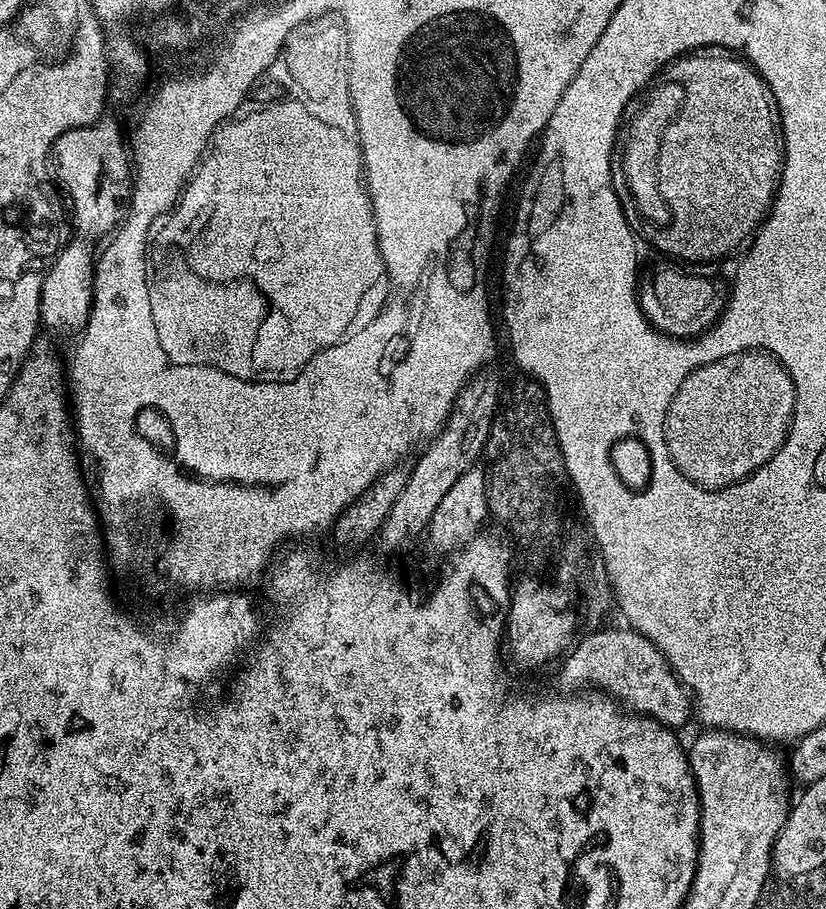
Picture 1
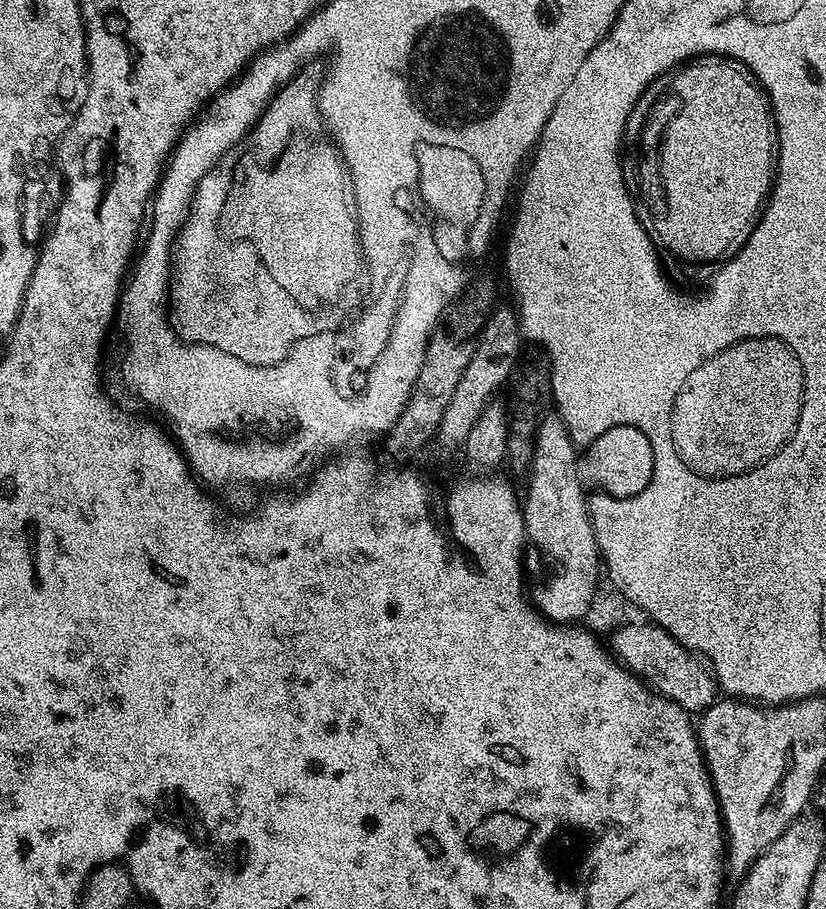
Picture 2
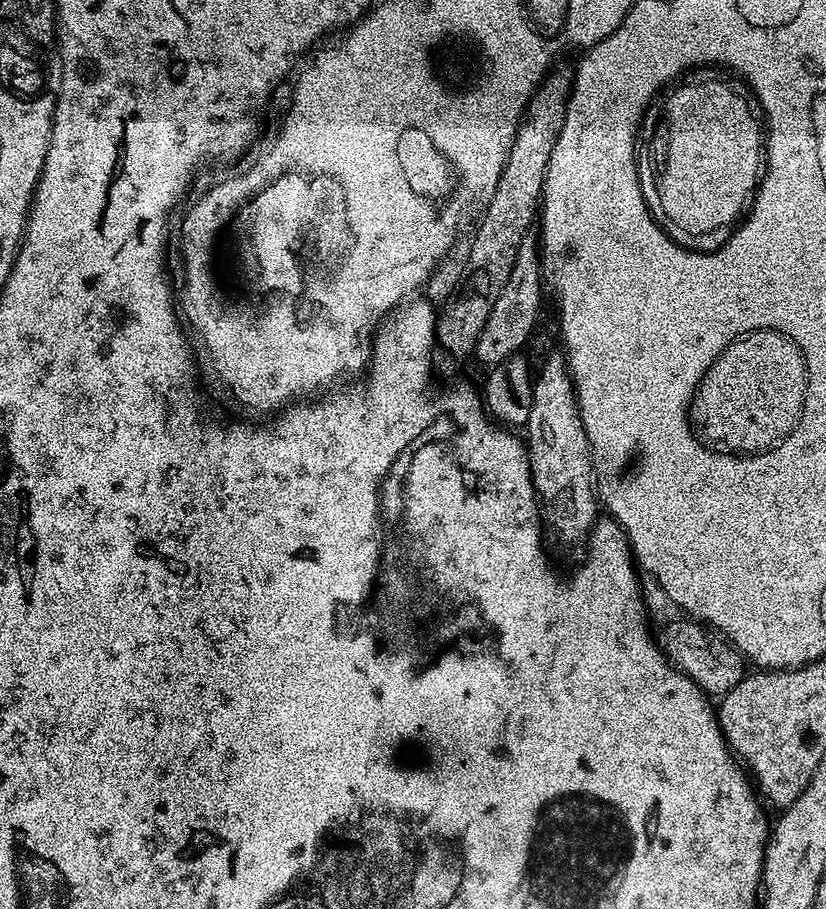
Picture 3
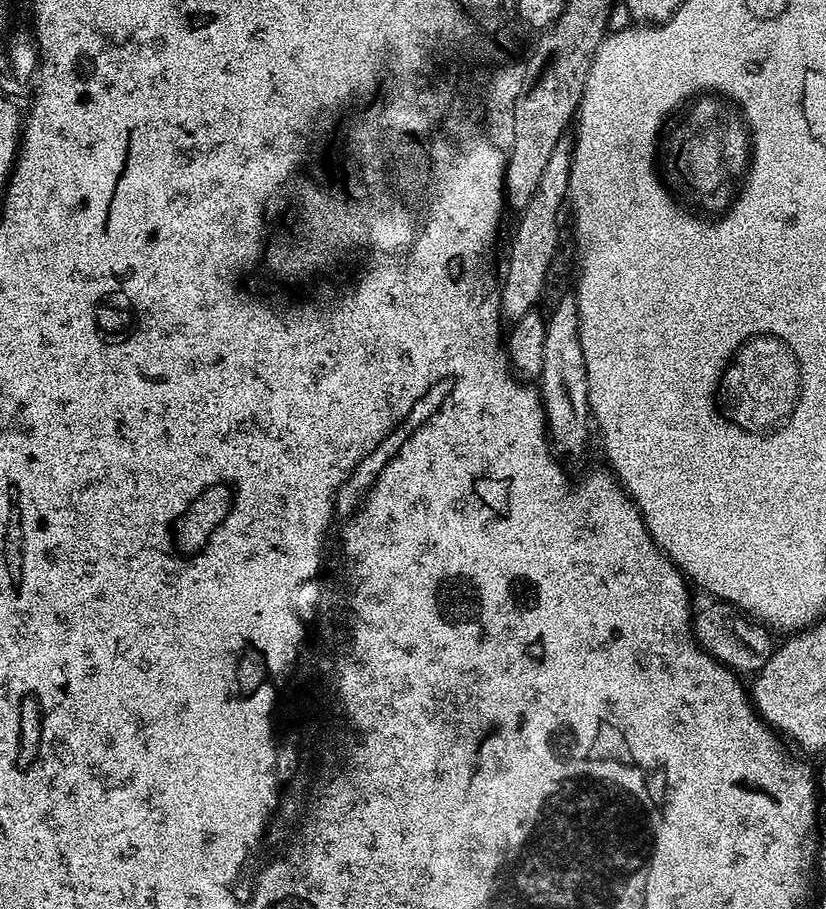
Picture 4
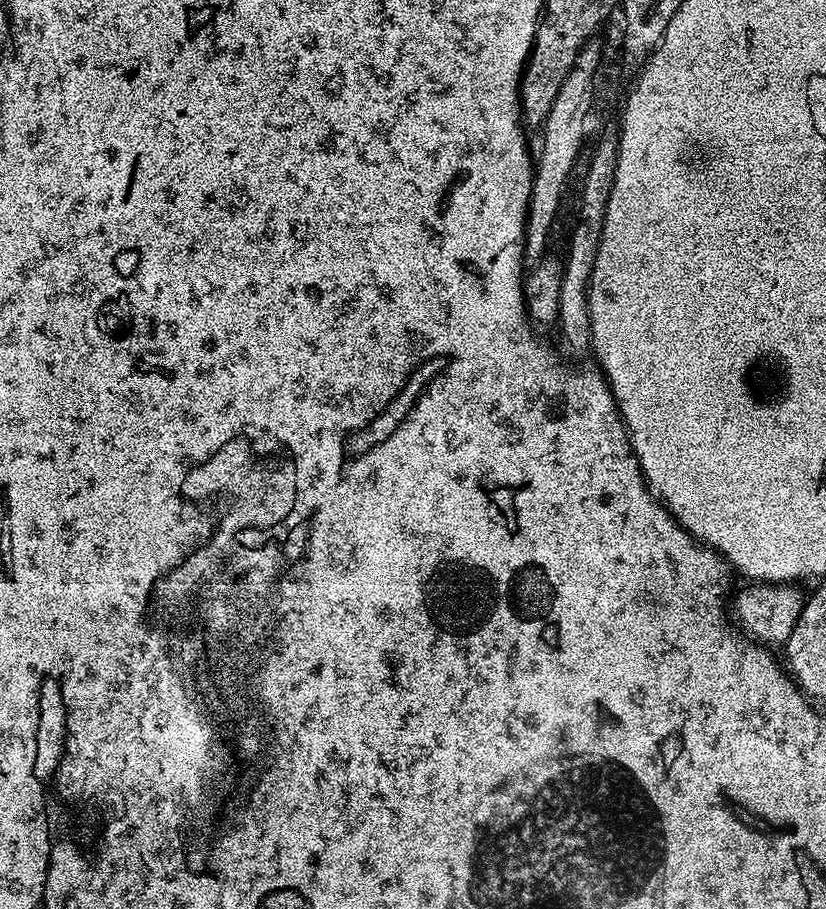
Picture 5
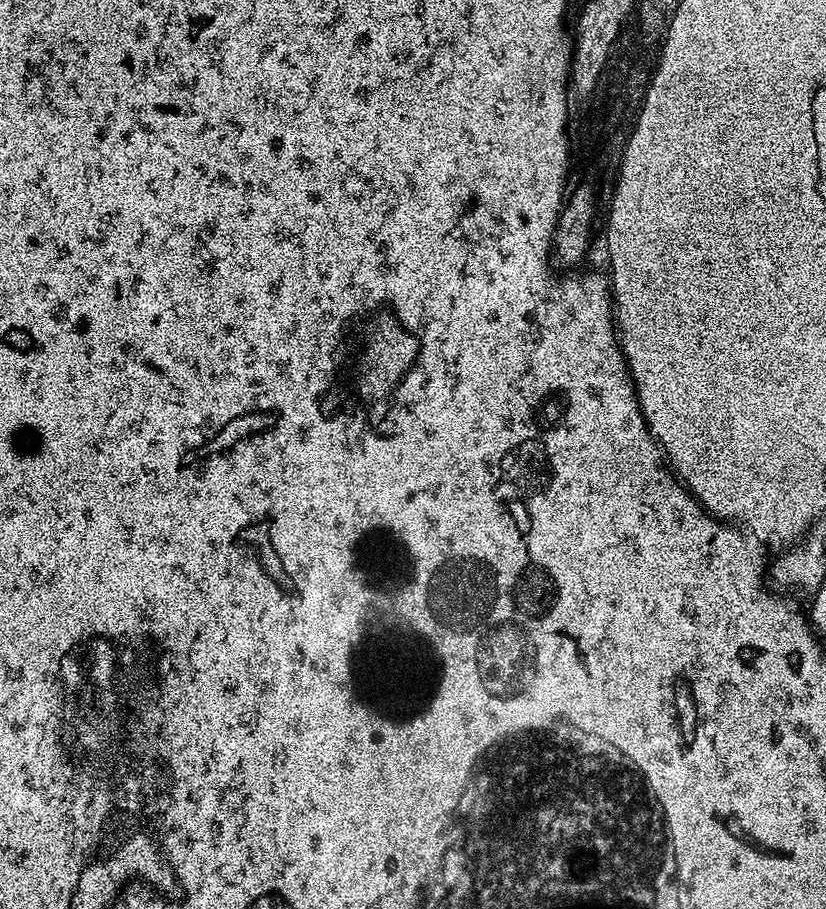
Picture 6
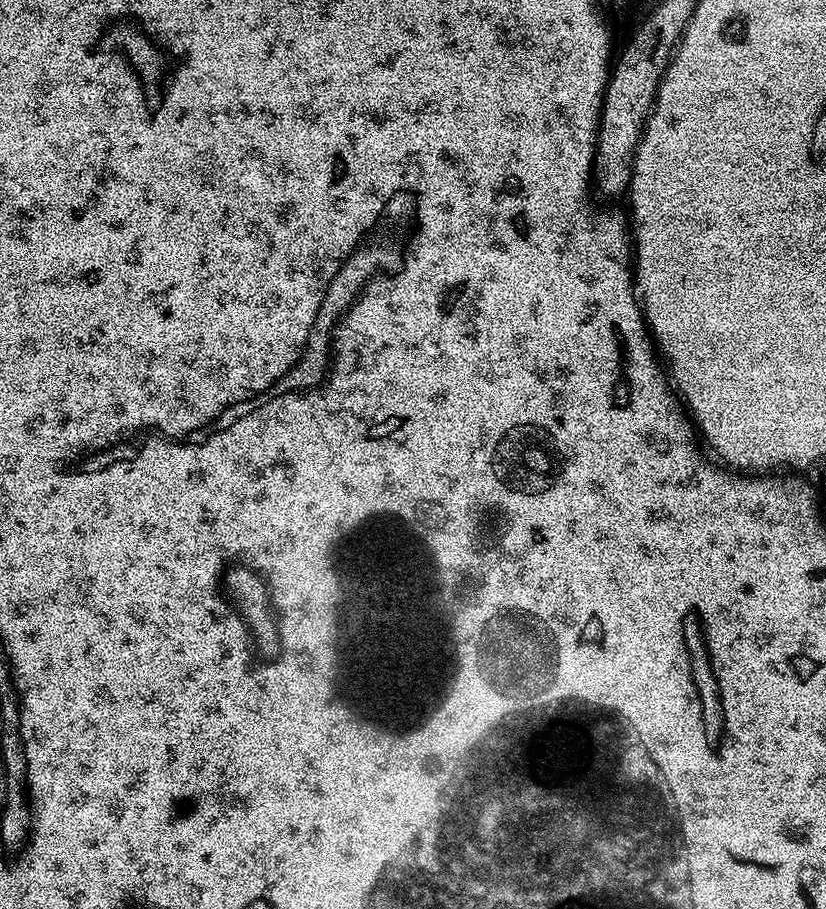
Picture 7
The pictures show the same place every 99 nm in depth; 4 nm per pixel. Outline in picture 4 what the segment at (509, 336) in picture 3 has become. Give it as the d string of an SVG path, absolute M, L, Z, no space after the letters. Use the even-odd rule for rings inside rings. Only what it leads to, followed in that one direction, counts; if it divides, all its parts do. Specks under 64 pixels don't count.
M561 138L554 146L542 178L538 178L536 192L530 194L530 202L519 211L520 221L512 234L512 245L508 248L508 269L504 272L504 288L499 289L500 315L505 321L514 322L522 314L533 311L544 292L556 247L560 244L560 207L565 207L570 182L573 141Z

